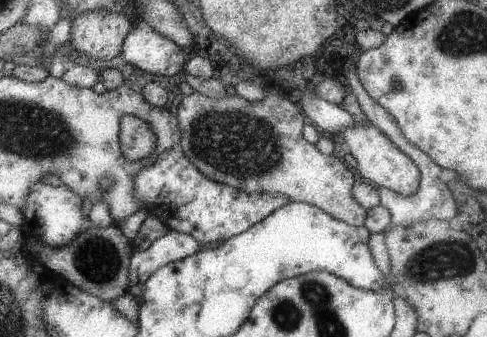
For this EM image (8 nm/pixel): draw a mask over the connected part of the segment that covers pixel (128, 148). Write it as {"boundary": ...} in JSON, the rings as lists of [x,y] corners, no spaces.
{"boundary":[[[134,116],[119,118],[119,148],[127,162],[149,156],[155,146],[155,133],[143,120]]]}

